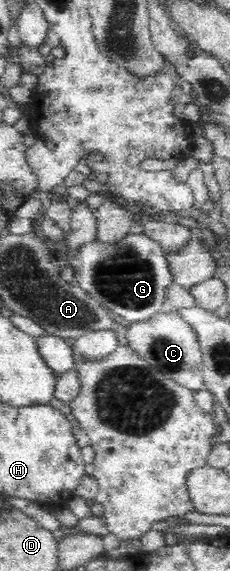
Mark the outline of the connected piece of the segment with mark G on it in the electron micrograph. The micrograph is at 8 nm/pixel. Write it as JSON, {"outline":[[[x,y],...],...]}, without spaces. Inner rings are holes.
{"outline":[[[127,233],[124,238],[113,243],[103,242],[97,238],[89,240],[76,249],[72,266],[75,268],[75,283],[94,297],[105,309],[110,310],[113,315],[117,314],[129,323],[145,321],[159,312],[168,287],[174,282],[164,248],[145,233]]]}

